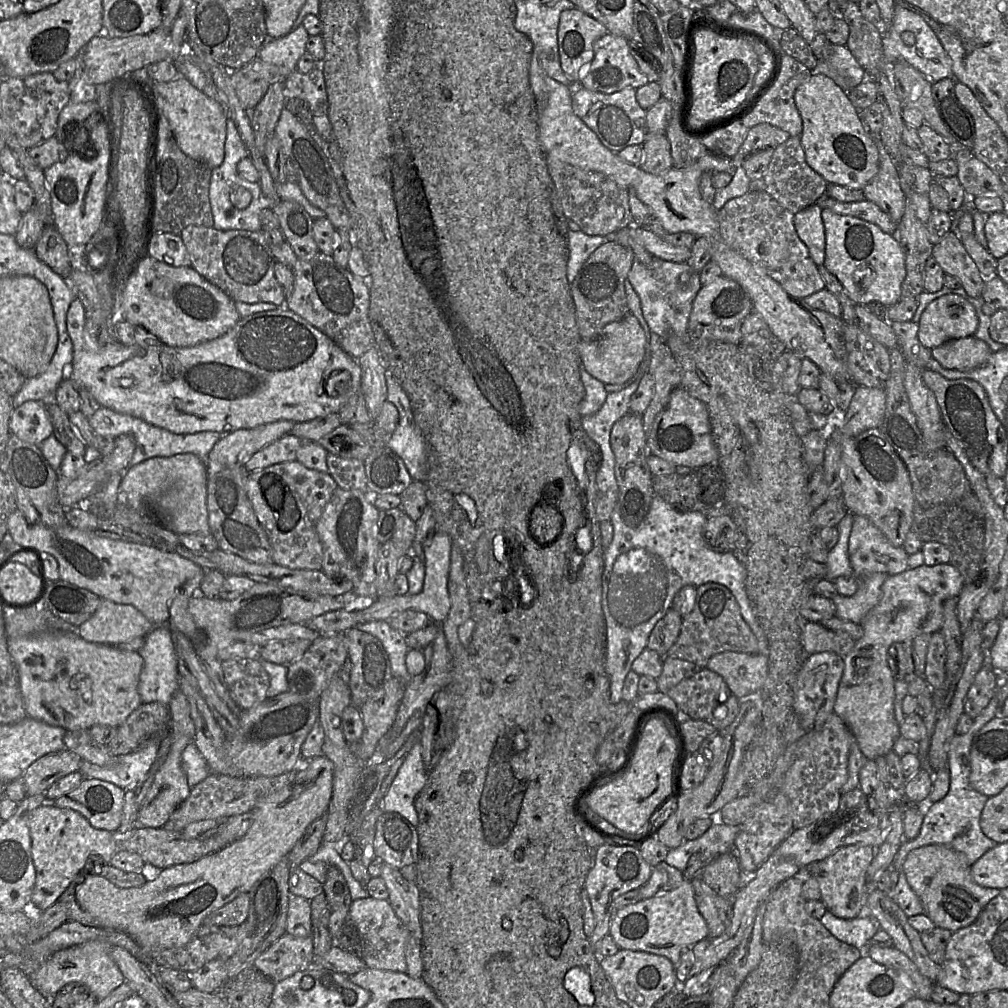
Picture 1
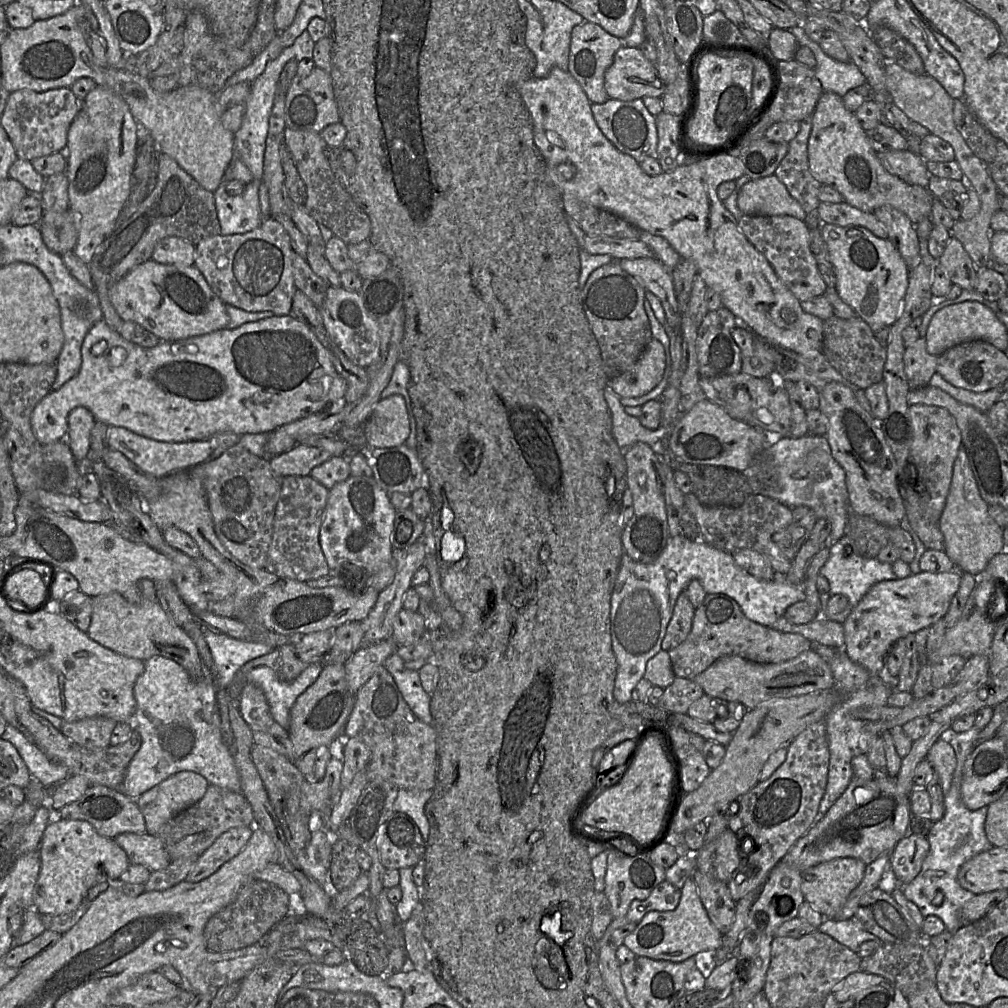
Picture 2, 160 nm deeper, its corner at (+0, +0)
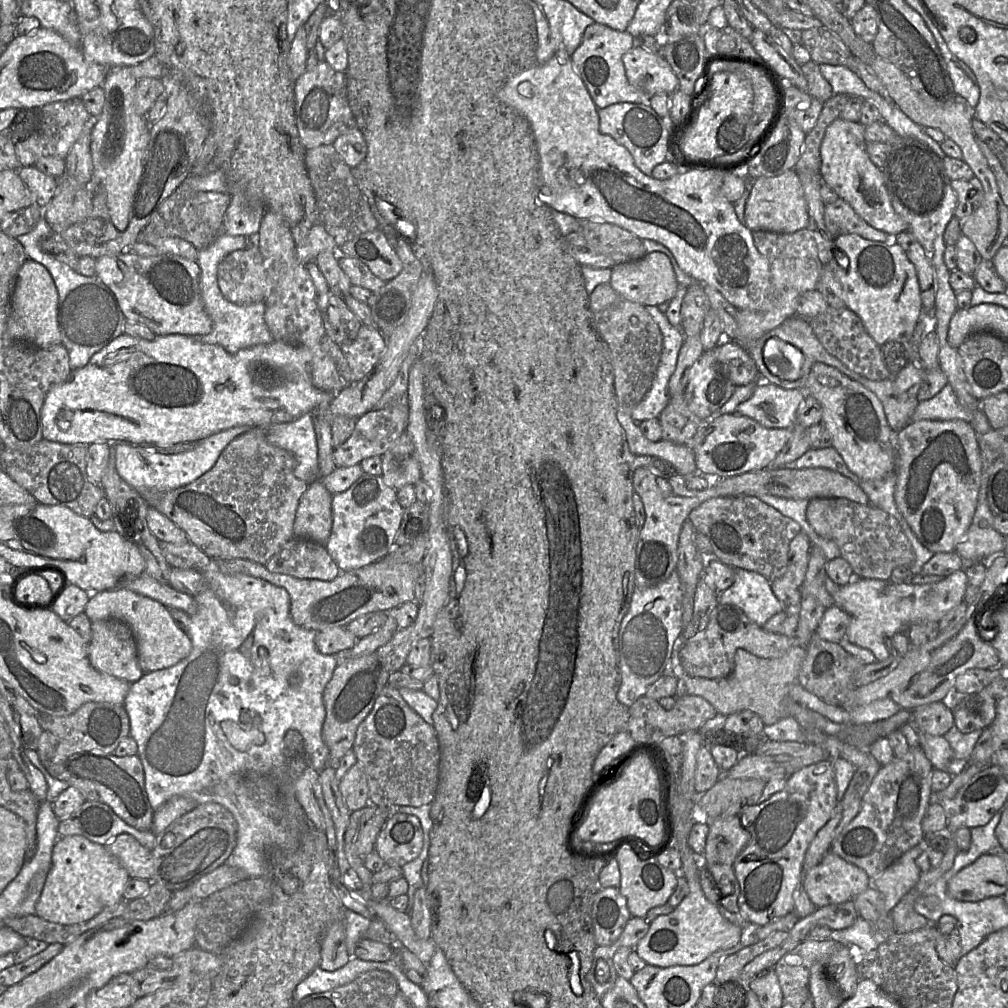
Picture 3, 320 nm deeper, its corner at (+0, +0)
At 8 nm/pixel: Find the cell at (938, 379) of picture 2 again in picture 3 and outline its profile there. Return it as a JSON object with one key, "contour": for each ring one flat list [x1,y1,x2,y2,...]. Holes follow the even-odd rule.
{"contour":[[949,383,933,398,919,402,911,417,911,421,957,419,970,422,971,413,959,403]]}

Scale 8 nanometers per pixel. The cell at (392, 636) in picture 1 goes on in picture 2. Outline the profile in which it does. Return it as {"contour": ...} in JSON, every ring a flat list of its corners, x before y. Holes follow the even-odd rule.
{"contour":[[397,654,390,655,384,666,392,675,404,701,414,715,425,723,432,724,430,712,431,694,421,685,419,673,405,667,405,661]]}

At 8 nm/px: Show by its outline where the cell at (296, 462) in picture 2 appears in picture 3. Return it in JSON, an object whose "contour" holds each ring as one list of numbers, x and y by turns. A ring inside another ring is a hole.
{"contour":[[408,396,398,398,382,410,371,410,356,419,352,435,333,450,336,468,350,467,370,457,380,457,406,431,409,419]]}

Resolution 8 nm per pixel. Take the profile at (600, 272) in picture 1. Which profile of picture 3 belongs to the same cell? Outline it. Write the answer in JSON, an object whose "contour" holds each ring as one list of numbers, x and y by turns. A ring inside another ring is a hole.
{"contour":[[610,283,598,285,589,299,598,332,611,351,618,410,631,416,653,383,663,349,663,335,645,306,624,299]]}

